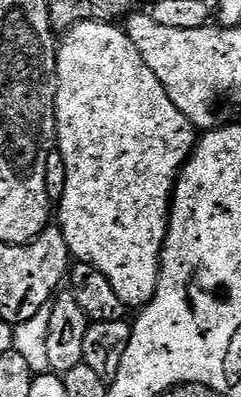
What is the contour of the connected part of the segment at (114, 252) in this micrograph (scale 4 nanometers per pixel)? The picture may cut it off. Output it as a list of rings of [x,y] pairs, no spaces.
[[[77,21],[71,29],[63,34],[60,41],[60,50],[54,53],[54,84],[56,86],[56,144],[58,156],[64,161],[64,194],[60,196],[58,202],[58,217],[60,221],[58,227],[68,244],[69,254],[77,262],[93,265],[106,275],[114,295],[129,310],[139,311],[152,302],[154,291],[158,287],[158,275],[160,274],[160,253],[164,249],[164,240],[168,234],[168,218],[170,216],[170,206],[172,203],[172,191],[176,187],[176,178],[180,175],[180,170],[188,161],[188,156],[196,147],[198,140],[197,130],[192,128],[190,119],[170,103],[170,95],[158,83],[154,71],[146,67],[142,55],[132,45],[127,32],[123,28],[115,29],[117,26],[112,23],[102,21]]]

